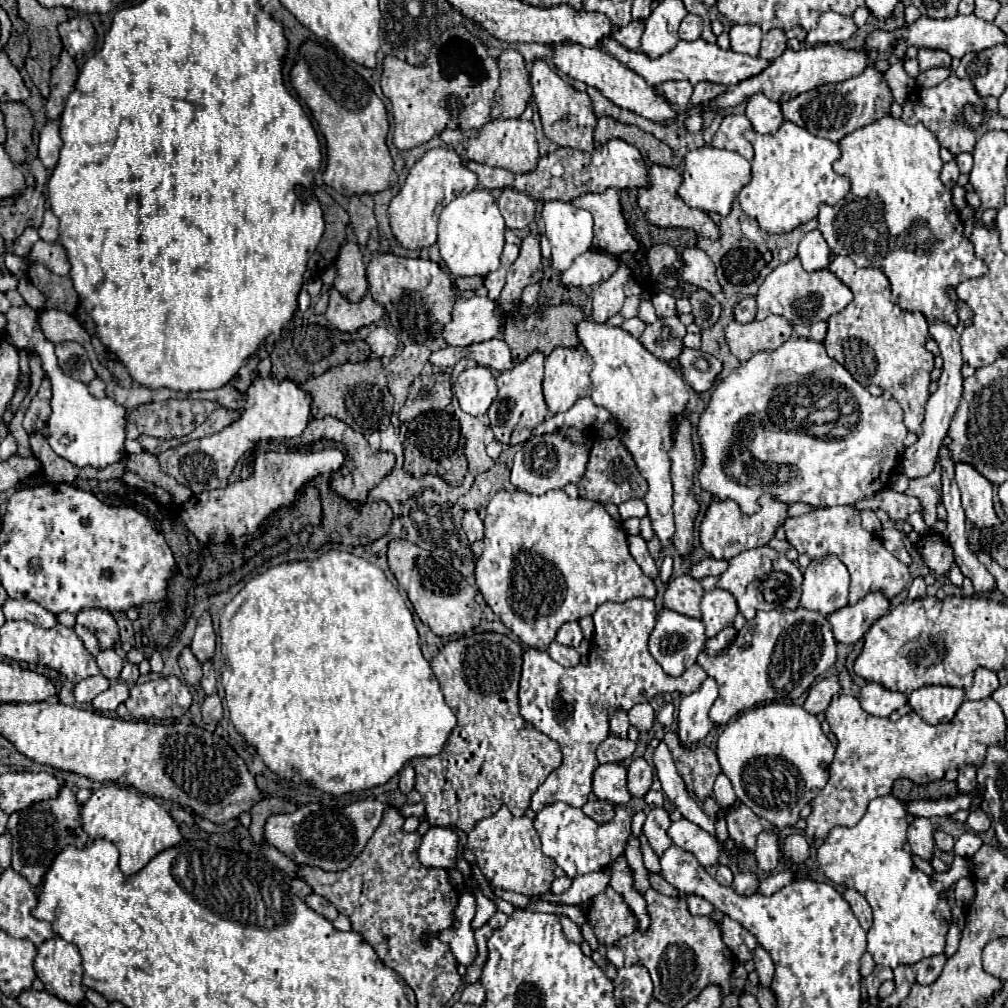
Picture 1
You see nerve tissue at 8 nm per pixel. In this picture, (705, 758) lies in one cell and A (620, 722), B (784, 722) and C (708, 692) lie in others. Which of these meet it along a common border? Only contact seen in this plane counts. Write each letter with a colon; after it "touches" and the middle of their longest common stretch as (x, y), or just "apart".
A: apart
B: touches (718, 761)
C: touches (681, 742)

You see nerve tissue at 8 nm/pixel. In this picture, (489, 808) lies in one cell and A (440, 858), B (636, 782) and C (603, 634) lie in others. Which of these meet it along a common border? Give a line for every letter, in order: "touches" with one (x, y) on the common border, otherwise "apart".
A: touches (442, 826)
B: apart
C: touches (536, 730)

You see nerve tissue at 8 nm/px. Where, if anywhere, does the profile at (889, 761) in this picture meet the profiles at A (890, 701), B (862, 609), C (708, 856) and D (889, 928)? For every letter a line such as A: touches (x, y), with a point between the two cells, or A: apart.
A: touches (868, 712)
B: apart
C: apart
D: touches (860, 819)

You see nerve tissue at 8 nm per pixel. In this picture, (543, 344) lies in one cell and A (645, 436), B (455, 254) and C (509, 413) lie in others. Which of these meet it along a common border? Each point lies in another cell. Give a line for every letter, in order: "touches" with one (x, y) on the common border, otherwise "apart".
A: touches (577, 332)
B: apart
C: touches (530, 354)

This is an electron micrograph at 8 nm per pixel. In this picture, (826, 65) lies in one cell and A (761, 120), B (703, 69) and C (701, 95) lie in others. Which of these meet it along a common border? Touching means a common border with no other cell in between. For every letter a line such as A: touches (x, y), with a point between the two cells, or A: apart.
A: touches (765, 95)
B: touches (750, 77)
C: touches (717, 96)

